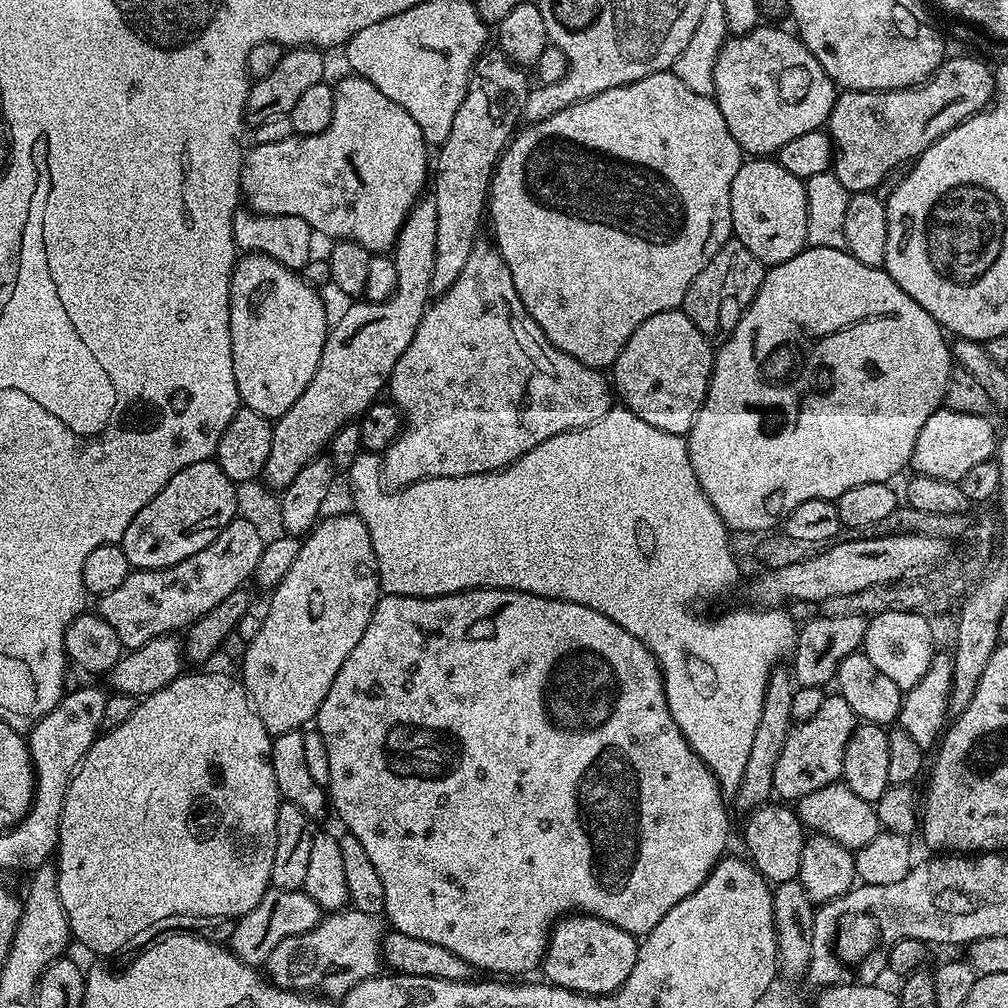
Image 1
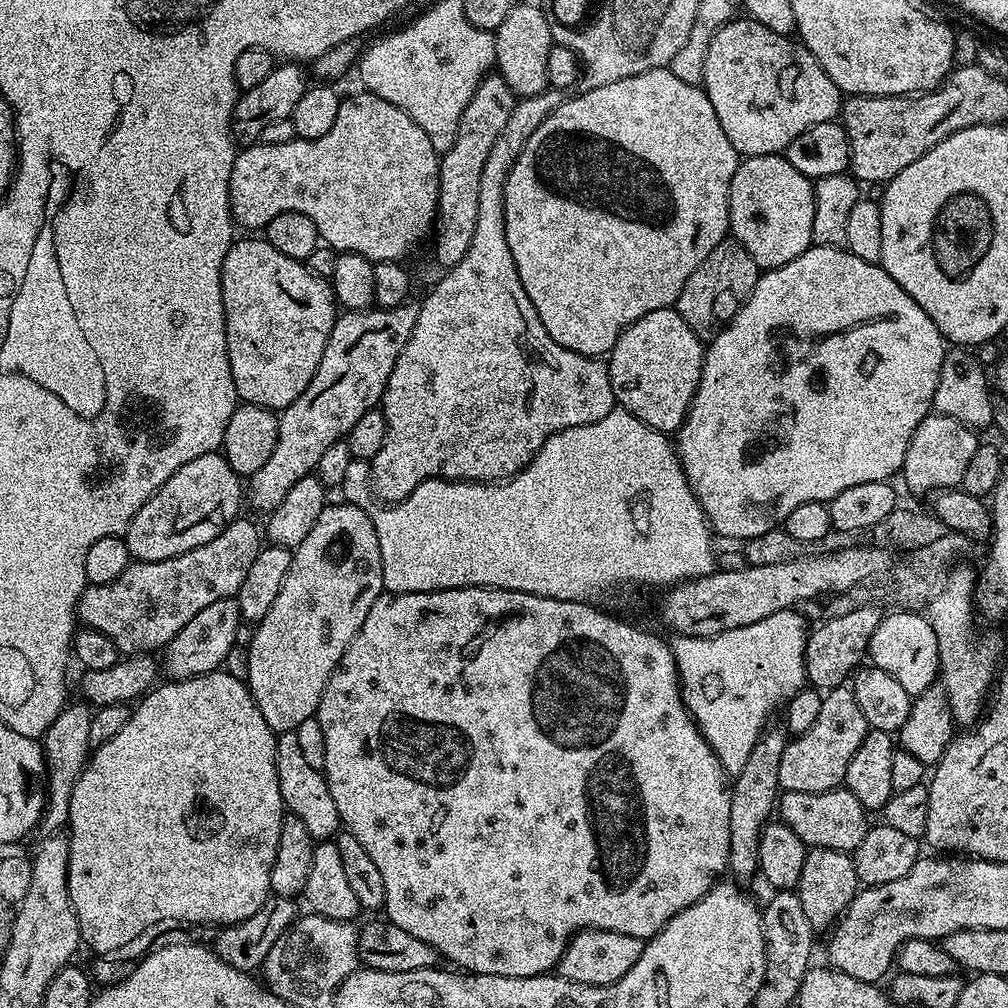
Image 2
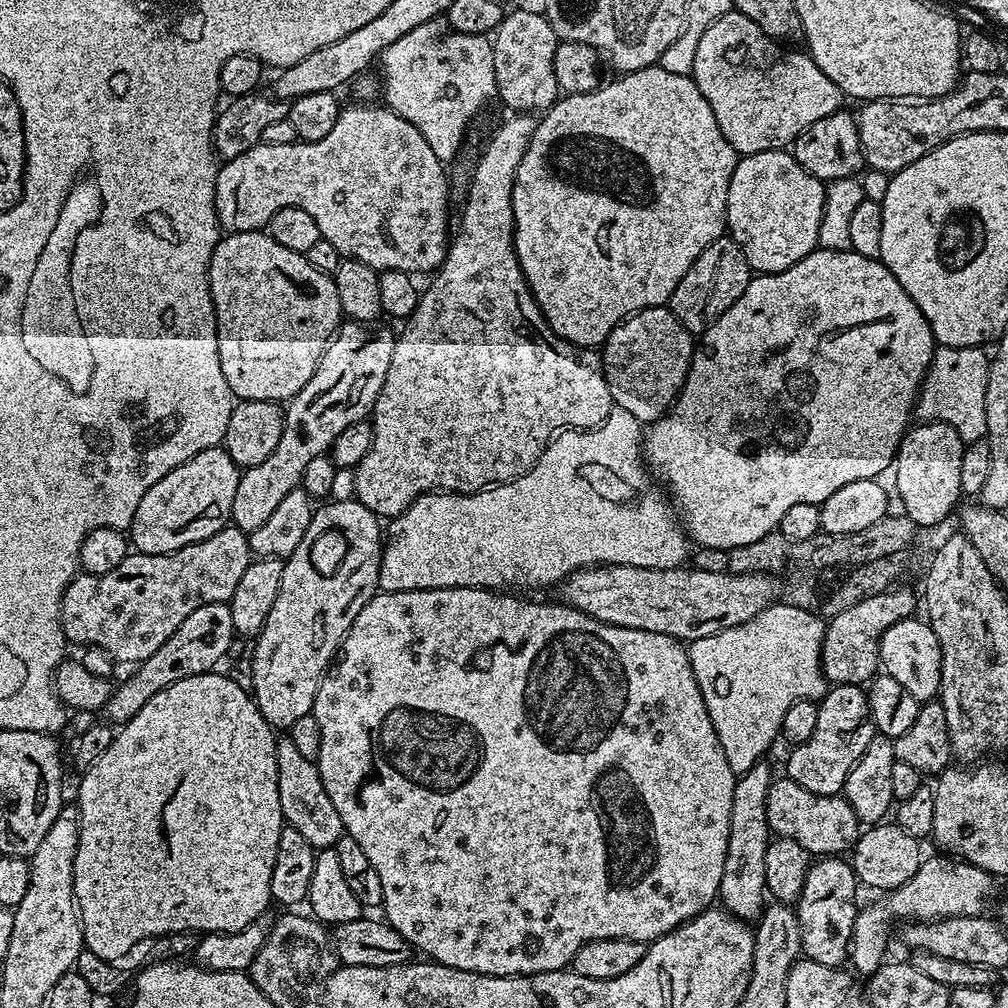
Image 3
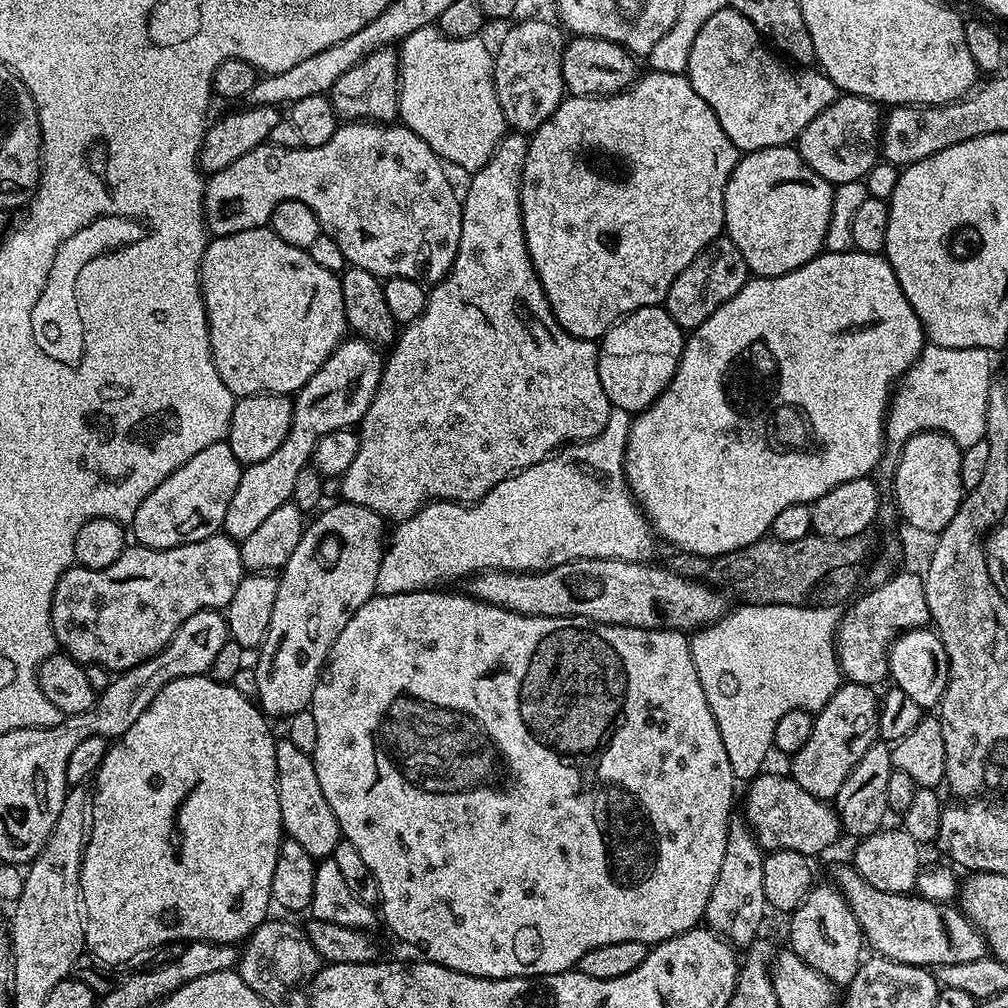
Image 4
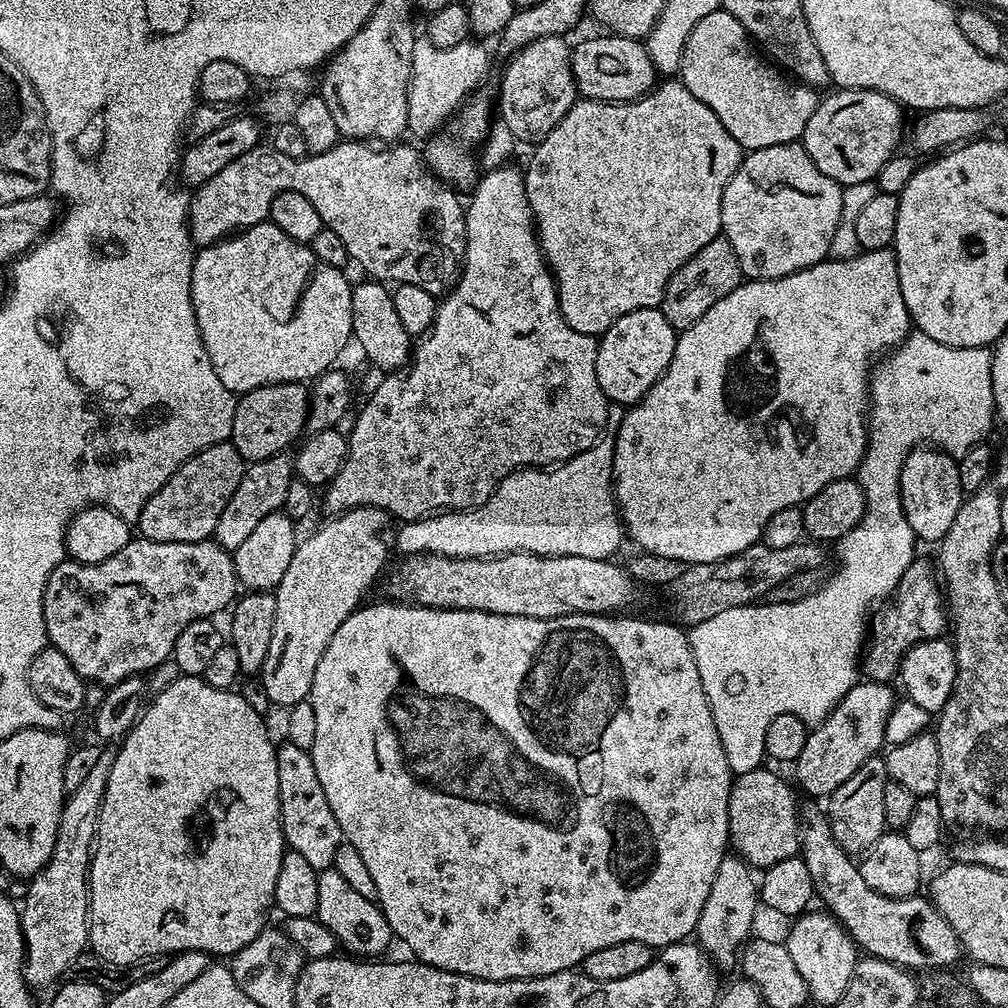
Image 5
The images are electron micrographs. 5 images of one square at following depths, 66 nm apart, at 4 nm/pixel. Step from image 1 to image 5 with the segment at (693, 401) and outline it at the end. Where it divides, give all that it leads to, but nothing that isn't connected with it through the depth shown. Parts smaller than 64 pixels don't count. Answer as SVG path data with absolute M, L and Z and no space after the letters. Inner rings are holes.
M659 308L622 314L622 318L615 320L599 337L596 345L596 373L604 397L613 405L637 404L670 366L677 335L678 329L666 322L666 314L662 314Z

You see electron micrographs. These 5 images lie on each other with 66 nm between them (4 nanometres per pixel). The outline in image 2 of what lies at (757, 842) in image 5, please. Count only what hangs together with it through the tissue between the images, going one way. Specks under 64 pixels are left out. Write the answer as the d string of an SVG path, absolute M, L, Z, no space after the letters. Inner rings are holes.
M843 786L830 792L781 791L778 796L778 816L782 823L790 826L790 830L794 830L794 834L798 834L798 838L802 838L802 842L809 848L829 848L849 854L856 851L858 842L866 838L870 827L869 813L862 806L862 802L858 802L858 798L854 798L854 794L850 794Z

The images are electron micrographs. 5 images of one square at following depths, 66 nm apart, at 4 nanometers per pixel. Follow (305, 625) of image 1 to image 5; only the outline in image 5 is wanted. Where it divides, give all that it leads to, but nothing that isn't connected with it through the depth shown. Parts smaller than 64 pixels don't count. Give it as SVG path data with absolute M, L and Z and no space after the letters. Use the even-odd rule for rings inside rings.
M351 508L348 512L341 512L328 519L332 520L326 521L317 532L310 533L305 540L303 537L297 543L294 558L290 558L290 567L286 574L282 574L280 585L274 589L274 634L270 634L270 650L266 650L266 662L260 667L258 679L262 686L266 686L269 705L276 707L277 704L281 710L293 708L298 702L311 697L314 670L318 667L318 658L322 658L322 650L326 650L330 638L334 638L334 630L338 630L338 626L346 622L351 612L361 607L363 600L360 599L367 594L368 587L376 575L380 571L385 571L384 563L388 560L388 548L390 552L393 521L388 513L380 508Z

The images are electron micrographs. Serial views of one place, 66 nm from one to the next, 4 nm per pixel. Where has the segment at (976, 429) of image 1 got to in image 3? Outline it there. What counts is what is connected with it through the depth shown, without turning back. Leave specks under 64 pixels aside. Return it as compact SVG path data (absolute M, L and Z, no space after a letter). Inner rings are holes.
M937 420L913 423L900 439L894 461L896 492L904 507L901 508L903 515L909 516L917 529L924 530L942 523L951 514L952 507L954 512L961 503L960 473L965 443L954 426Z

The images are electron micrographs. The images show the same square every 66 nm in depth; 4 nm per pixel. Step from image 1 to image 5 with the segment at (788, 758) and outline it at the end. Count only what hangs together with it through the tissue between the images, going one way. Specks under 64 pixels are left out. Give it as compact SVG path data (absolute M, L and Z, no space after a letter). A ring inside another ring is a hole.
M878 680L857 682L836 703L832 713L809 731L806 747L794 762L795 783L800 783L812 795L809 797L832 796L834 790L838 790L838 786L842 786L842 782L846 782L846 778L850 778L850 774L862 766L862 762L885 747L886 718L890 718L890 710L898 699L897 693L892 693L888 687L887 683Z

